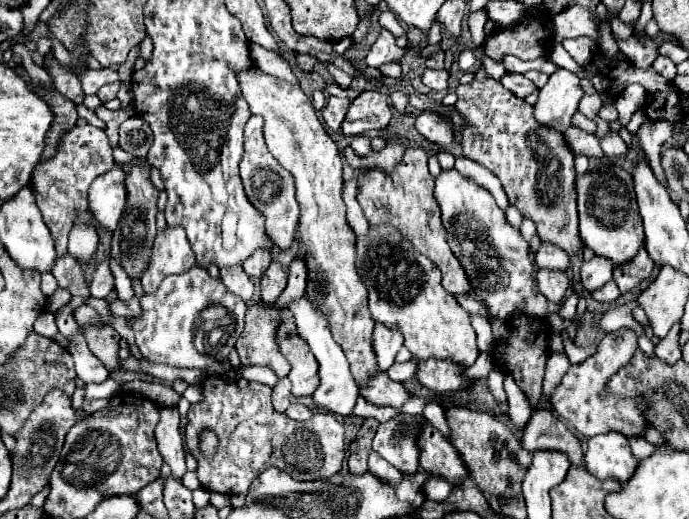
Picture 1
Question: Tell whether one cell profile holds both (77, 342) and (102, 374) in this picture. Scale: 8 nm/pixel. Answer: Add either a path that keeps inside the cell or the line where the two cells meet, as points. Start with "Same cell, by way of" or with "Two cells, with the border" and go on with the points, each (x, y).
Same cell, by way of (95, 373)

